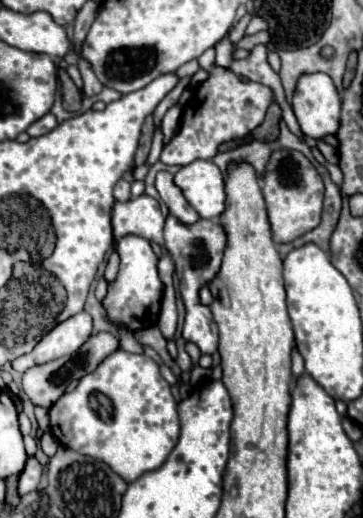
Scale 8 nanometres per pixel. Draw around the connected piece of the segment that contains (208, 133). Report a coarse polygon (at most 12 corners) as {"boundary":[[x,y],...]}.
{"boundary":[[198,57],[208,71],[160,161],[210,160],[262,125],[274,95]]}

